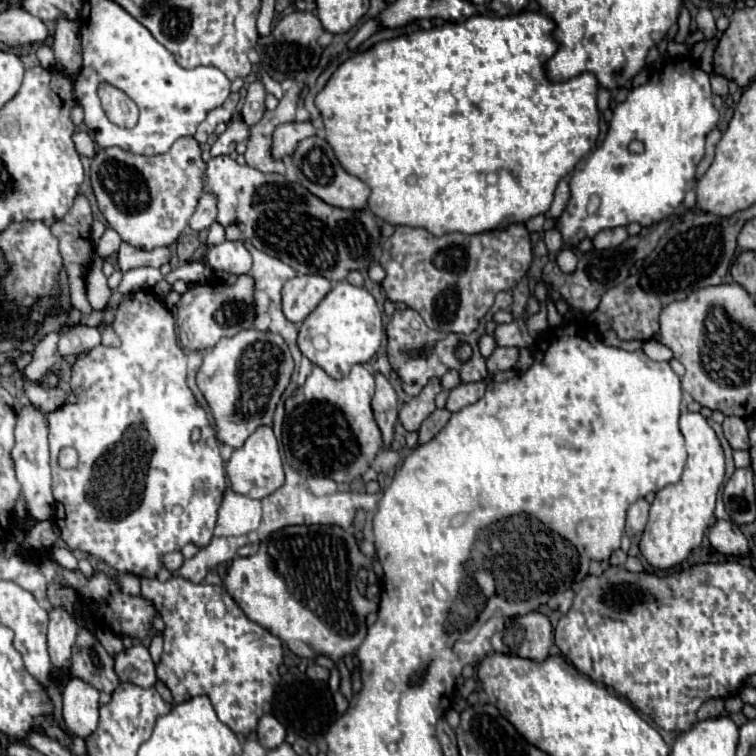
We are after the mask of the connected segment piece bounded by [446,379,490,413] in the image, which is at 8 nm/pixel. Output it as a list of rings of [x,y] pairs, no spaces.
[[[484,379],[484,381],[480,381],[480,383],[460,383],[458,387],[454,387],[454,389],[450,391],[446,409],[452,411],[452,413],[456,413],[456,411],[460,411],[460,409],[476,403],[476,401],[484,395],[488,381],[490,381],[490,379]]]

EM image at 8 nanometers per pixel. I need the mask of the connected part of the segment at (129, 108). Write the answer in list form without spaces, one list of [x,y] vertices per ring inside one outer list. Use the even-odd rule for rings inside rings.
[[[106,83],[100,85],[98,93],[102,99],[104,113],[112,123],[120,127],[134,127],[134,121],[138,121],[138,107],[126,93]]]

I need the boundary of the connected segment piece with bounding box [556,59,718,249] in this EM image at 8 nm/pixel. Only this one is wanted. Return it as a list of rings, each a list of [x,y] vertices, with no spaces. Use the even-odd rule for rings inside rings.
[[[694,59],[670,63],[646,85],[634,87],[626,101],[616,105],[602,145],[574,167],[570,201],[556,219],[564,247],[576,249],[584,237],[594,239],[604,229],[626,227],[630,223],[648,227],[668,219],[680,207],[684,195],[694,189],[696,167],[704,159],[704,139],[716,123],[718,111],[712,105],[708,73]],[[634,139],[644,143],[640,155],[628,151],[628,143]],[[594,197],[600,199],[600,205],[594,213],[588,213],[590,199]]]

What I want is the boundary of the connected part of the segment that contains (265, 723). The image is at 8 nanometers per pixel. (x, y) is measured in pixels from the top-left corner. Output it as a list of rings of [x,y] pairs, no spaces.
[[[266,714],[258,723],[258,741],[266,749],[276,749],[282,745],[287,734],[286,727],[272,714]]]

